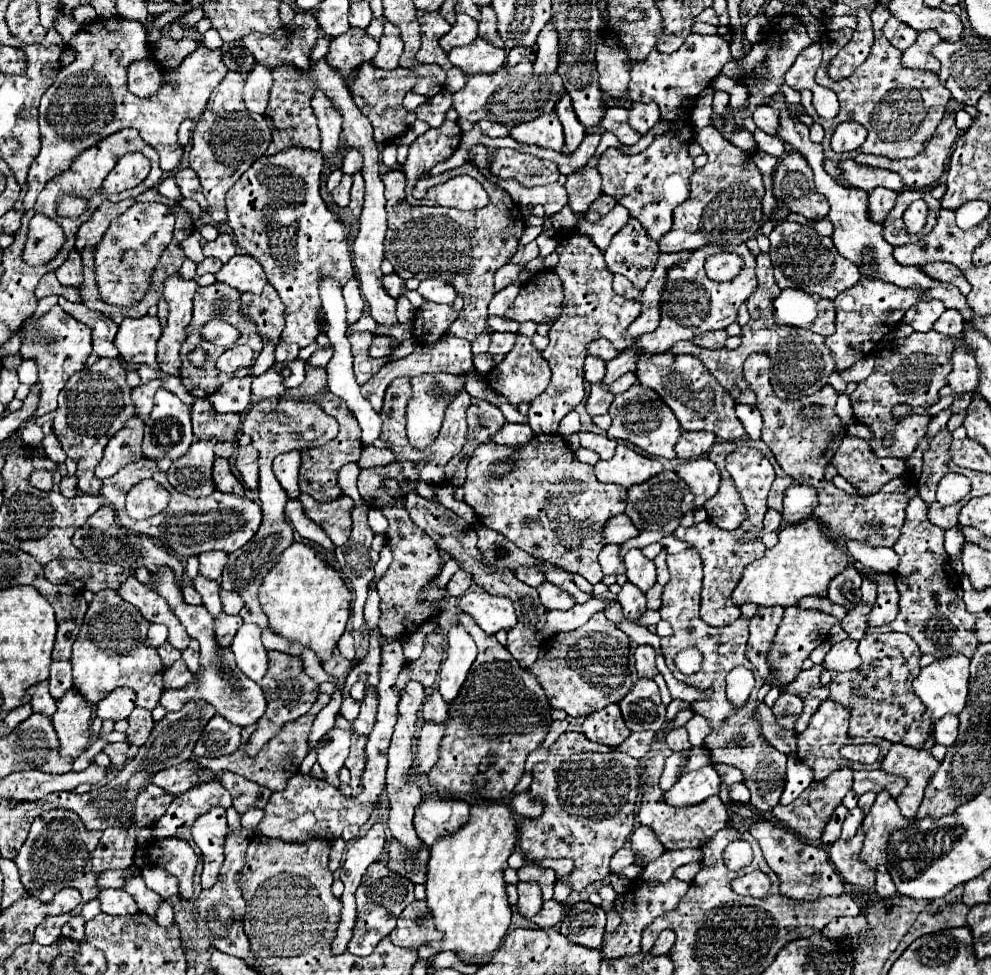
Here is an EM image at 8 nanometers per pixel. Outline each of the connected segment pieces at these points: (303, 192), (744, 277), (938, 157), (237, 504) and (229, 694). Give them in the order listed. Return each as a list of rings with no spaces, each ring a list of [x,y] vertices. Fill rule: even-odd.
[[[288,148],[274,156],[262,156],[258,158],[248,172],[240,176],[240,180],[228,190],[226,194],[226,206],[228,206],[228,226],[232,228],[236,242],[246,254],[254,256],[266,276],[268,282],[276,288],[280,294],[284,306],[286,306],[286,328],[280,336],[280,342],[294,342],[300,348],[306,348],[316,340],[320,334],[320,294],[318,284],[320,278],[332,276],[342,286],[354,278],[352,258],[348,250],[348,228],[336,218],[334,212],[328,210],[320,196],[320,174],[324,168],[324,156],[320,150],[308,150],[308,148]]]
[[[738,244],[738,246],[704,246],[702,250],[690,252],[688,262],[678,262],[676,266],[672,266],[672,270],[668,270],[668,278],[666,278],[666,284],[664,284],[664,294],[662,294],[662,300],[660,300],[660,312],[662,312],[660,326],[654,332],[642,334],[640,338],[636,338],[630,348],[622,350],[614,360],[610,360],[606,364],[604,380],[598,382],[598,384],[592,384],[592,390],[589,392],[588,402],[586,402],[588,414],[596,416],[596,414],[606,414],[609,411],[612,404],[612,394],[608,394],[604,386],[614,382],[616,378],[620,378],[626,372],[634,372],[636,370],[638,352],[662,354],[672,344],[676,344],[680,340],[692,340],[694,336],[698,336],[698,334],[702,334],[706,330],[720,330],[720,328],[730,326],[732,322],[736,322],[738,306],[748,300],[748,296],[756,290],[756,284],[758,284],[756,282],[756,258],[748,250],[746,244]],[[720,250],[736,252],[746,262],[742,272],[734,280],[730,280],[730,282],[714,282],[704,272],[706,258],[710,254],[720,252]]]
[[[944,116],[944,120],[938,124],[932,140],[928,140],[926,148],[922,154],[914,156],[914,158],[906,158],[906,160],[890,160],[886,156],[874,156],[874,154],[858,154],[856,156],[856,162],[860,164],[868,164],[872,168],[886,168],[886,170],[892,170],[896,174],[900,174],[902,182],[906,184],[906,188],[912,188],[912,190],[918,190],[918,188],[924,188],[924,186],[932,186],[944,172],[944,166],[946,166],[946,160],[948,156],[952,154],[954,150],[954,142],[958,138],[958,128],[954,124],[954,116]]]
[[[128,466],[120,470],[120,474],[106,478],[100,494],[106,498],[106,502],[110,502],[120,518],[120,524],[124,528],[128,528],[134,534],[144,534],[144,536],[152,536],[158,538],[160,542],[164,542],[176,556],[180,558],[190,558],[208,550],[222,550],[222,552],[234,552],[240,546],[244,546],[246,542],[250,542],[250,538],[256,534],[260,520],[262,520],[262,510],[256,502],[236,496],[236,494],[224,494],[220,490],[216,490],[214,494],[206,496],[206,498],[190,498],[186,496],[186,502],[170,502],[170,510],[156,514],[148,520],[130,520],[126,516],[126,506],[122,504],[128,492]],[[184,514],[204,514],[204,520],[176,520],[182,518]]]
[[[160,570],[160,574],[150,574],[150,576],[152,576],[152,582],[154,582],[154,590],[168,602],[168,606],[172,608],[176,618],[182,622],[182,626],[186,628],[190,638],[196,638],[200,642],[200,668],[194,674],[192,682],[184,688],[178,688],[178,690],[164,690],[162,698],[160,698],[160,704],[166,710],[180,710],[184,702],[204,700],[204,702],[212,704],[220,716],[224,716],[228,722],[232,722],[236,726],[244,728],[244,726],[254,724],[266,710],[264,692],[256,682],[252,682],[236,666],[236,660],[232,658],[230,646],[222,648],[216,642],[214,618],[208,614],[208,610],[204,610],[204,606],[192,606],[192,604],[184,602],[184,596],[180,592],[180,586],[176,586],[176,578],[174,578],[172,570],[166,570],[166,572]]]

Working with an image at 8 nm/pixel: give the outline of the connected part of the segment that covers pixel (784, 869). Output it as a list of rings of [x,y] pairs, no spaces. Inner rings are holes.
[[[766,820],[752,824],[748,832],[758,840],[768,866],[778,874],[780,892],[784,896],[794,900],[816,900],[822,896],[840,896],[846,892],[846,884],[836,874],[826,850],[808,842],[802,842],[792,832],[786,832],[786,828],[778,828],[776,824]]]

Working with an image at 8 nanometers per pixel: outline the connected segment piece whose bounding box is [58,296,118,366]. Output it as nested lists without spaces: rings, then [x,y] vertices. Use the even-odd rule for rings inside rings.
[[[60,296],[58,304],[72,314],[76,320],[82,320],[92,330],[92,356],[88,358],[88,366],[100,358],[118,358],[118,350],[114,346],[114,336],[118,326],[104,314],[88,310],[84,304],[72,304],[64,296]]]

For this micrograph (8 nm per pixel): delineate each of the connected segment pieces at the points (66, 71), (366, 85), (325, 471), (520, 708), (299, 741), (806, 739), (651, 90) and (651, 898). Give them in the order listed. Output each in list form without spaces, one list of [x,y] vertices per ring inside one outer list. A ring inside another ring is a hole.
[[[98,18],[96,22],[90,22],[88,28],[82,28],[70,40],[70,46],[78,52],[76,60],[58,72],[56,82],[44,92],[40,102],[38,122],[42,148],[28,172],[28,192],[22,202],[24,210],[34,206],[42,186],[68,170],[74,158],[122,128],[136,128],[142,140],[158,152],[162,170],[172,172],[184,156],[184,150],[178,142],[180,122],[184,118],[198,118],[202,114],[214,86],[228,72],[220,50],[198,46],[196,52],[188,54],[188,58],[180,62],[180,66],[162,70],[164,82],[154,96],[138,98],[128,90],[126,70],[130,62],[144,60],[150,54],[146,28],[140,22],[124,18]]]
[[[364,62],[364,66],[360,66],[360,70],[356,70],[356,82],[352,82],[350,94],[356,102],[356,106],[362,110],[362,114],[370,118],[370,122],[374,126],[374,140],[378,144],[388,144],[388,142],[392,142],[392,138],[398,138],[406,130],[410,130],[416,116],[414,116],[414,112],[404,110],[402,100],[404,100],[404,94],[410,92],[416,82],[418,82],[416,72],[402,68],[402,66],[398,66],[396,70],[376,70],[376,66],[372,66],[372,62]]]
[[[324,392],[320,398],[316,398],[319,406],[326,414],[334,416],[340,422],[340,432],[334,440],[330,440],[324,446],[312,448],[312,450],[302,450],[302,466],[300,466],[300,490],[304,494],[310,494],[318,502],[332,502],[338,496],[342,496],[342,490],[336,484],[336,474],[338,470],[348,464],[356,462],[362,452],[362,442],[360,442],[360,426],[354,418],[354,414],[344,406],[346,402],[342,398],[336,398],[332,392]]]
[[[460,614],[460,624],[472,634],[472,638],[478,646],[478,656],[472,664],[472,670],[470,670],[464,686],[460,688],[460,694],[454,698],[454,702],[450,706],[448,720],[444,722],[444,738],[440,742],[440,754],[438,754],[440,758],[428,772],[428,786],[430,786],[430,792],[436,792],[440,796],[464,798],[464,800],[482,798],[482,800],[494,802],[494,800],[502,800],[504,796],[512,794],[514,786],[524,776],[524,762],[526,762],[528,754],[534,752],[536,748],[540,748],[542,742],[546,740],[546,734],[552,724],[550,706],[548,706],[548,698],[546,698],[544,690],[540,688],[540,684],[536,682],[536,678],[528,670],[518,666],[518,662],[512,658],[512,654],[496,640],[496,636],[484,634],[476,626],[474,618],[468,614]],[[486,756],[494,758],[494,762],[488,766],[486,772],[480,772],[480,762]],[[480,774],[486,780],[486,784],[482,788],[476,788],[474,778]]]
[[[320,694],[318,700],[314,702],[314,706],[310,708],[308,714],[304,714],[302,718],[294,720],[294,722],[288,722],[262,750],[256,758],[248,758],[244,756],[244,750],[242,746],[230,754],[230,756],[220,756],[220,758],[196,758],[202,766],[206,766],[208,770],[212,772],[220,772],[220,770],[230,770],[230,772],[236,772],[244,778],[252,778],[254,782],[270,788],[272,792],[274,790],[284,790],[286,788],[286,780],[290,778],[292,772],[298,772],[298,766],[300,762],[306,758],[304,754],[308,754],[308,736],[310,736],[310,728],[312,728],[312,722],[316,718],[316,714],[330,702],[330,694]]]
[[[826,700],[816,712],[814,716],[810,718],[810,724],[804,732],[798,734],[798,750],[796,750],[796,756],[798,760],[808,766],[812,772],[814,772],[814,778],[816,780],[824,780],[828,774],[832,774],[833,771],[850,767],[853,770],[874,770],[874,768],[880,768],[880,762],[874,762],[874,764],[861,764],[848,761],[844,758],[840,758],[838,754],[838,748],[842,744],[864,744],[864,742],[874,742],[880,746],[880,756],[886,756],[892,742],[888,740],[882,740],[882,738],[850,738],[848,736],[848,720],[850,720],[850,710],[846,710],[842,704],[836,704],[832,700]]]
[[[690,34],[686,42],[682,44],[682,50],[676,50],[672,54],[660,54],[658,50],[652,50],[652,54],[642,62],[636,64],[630,72],[630,88],[628,96],[634,102],[656,102],[660,106],[662,120],[670,124],[670,130],[662,136],[658,136],[644,152],[640,154],[624,154],[618,148],[608,148],[602,158],[598,160],[598,172],[602,174],[602,192],[610,194],[618,204],[626,206],[630,210],[630,216],[640,220],[640,224],[646,228],[646,232],[658,240],[662,234],[666,234],[672,228],[672,210],[682,204],[688,198],[690,192],[690,176],[696,172],[696,166],[692,158],[688,156],[688,144],[692,142],[692,122],[686,108],[682,108],[682,100],[686,96],[698,96],[710,82],[720,74],[722,66],[730,60],[730,44],[722,40],[720,36],[702,36],[702,34]]]
[[[670,878],[664,884],[644,884],[644,882],[636,882],[632,886],[632,892],[626,892],[626,900],[624,900],[624,912],[622,912],[622,924],[618,926],[616,934],[608,934],[606,942],[604,942],[604,958],[618,958],[624,954],[638,954],[640,952],[640,940],[642,940],[642,932],[644,926],[650,926],[658,916],[664,916],[666,912],[674,910],[680,902],[680,898],[688,892],[688,884],[676,878]]]

